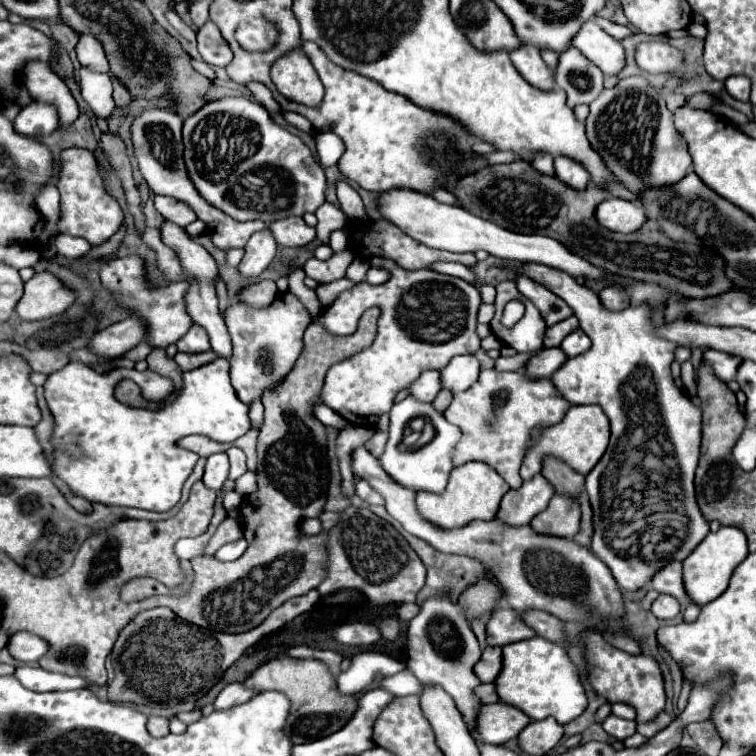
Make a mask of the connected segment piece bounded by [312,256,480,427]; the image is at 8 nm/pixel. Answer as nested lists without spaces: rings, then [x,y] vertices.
[[[373,256],[369,263],[390,271],[386,283],[370,285],[362,281],[356,287],[342,291],[330,307],[312,317],[312,323],[320,323],[330,335],[350,335],[356,331],[356,323],[366,309],[378,307],[382,311],[374,343],[350,359],[330,367],[322,387],[324,405],[334,409],[348,423],[366,427],[374,427],[376,421],[370,419],[388,413],[394,405],[396,393],[408,387],[424,371],[442,369],[454,355],[474,353],[480,349],[480,339],[474,333],[480,293],[472,283],[428,269],[406,271],[394,261],[383,259],[386,258]]]

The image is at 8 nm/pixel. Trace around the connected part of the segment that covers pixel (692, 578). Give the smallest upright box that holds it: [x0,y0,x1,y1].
[684,527,748,607]

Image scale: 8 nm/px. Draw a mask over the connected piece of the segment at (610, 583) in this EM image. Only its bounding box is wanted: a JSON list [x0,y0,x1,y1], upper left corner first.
[352,447,622,621]

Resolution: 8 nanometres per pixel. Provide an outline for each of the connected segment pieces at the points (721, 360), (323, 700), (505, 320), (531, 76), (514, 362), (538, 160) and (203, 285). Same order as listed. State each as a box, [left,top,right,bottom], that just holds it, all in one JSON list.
[[700,351,742,383],[244,656,356,745],[502,299,524,327],[510,47,554,91],[494,353,532,371],[532,155,554,177],[162,223,230,357]]

